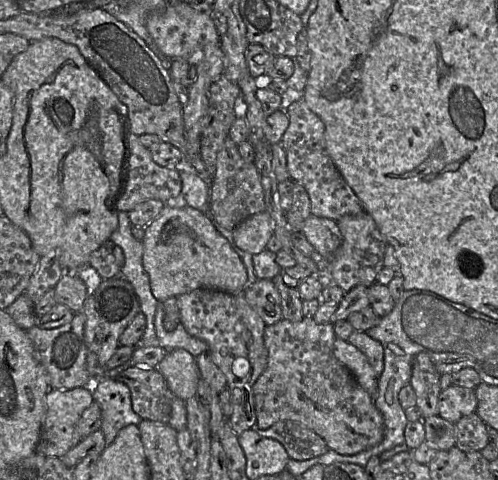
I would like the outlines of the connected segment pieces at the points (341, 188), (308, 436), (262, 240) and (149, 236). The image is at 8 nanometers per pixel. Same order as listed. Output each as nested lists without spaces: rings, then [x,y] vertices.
[[[301,96],[287,99],[284,110],[289,126],[281,139],[287,156],[290,179],[303,185],[309,195],[311,214],[337,221],[343,216],[365,212],[355,192],[347,184],[325,148],[325,125]]]
[[[254,407],[249,408],[250,428],[259,436],[280,442],[289,458],[296,461],[309,460],[327,453],[330,449],[326,442],[314,431],[293,420],[279,421],[262,430],[257,425]]]
[[[263,211],[240,222],[233,229],[233,240],[237,247],[255,255],[266,249],[273,231],[273,219]]]
[[[183,202],[166,203],[160,215],[155,220],[152,221],[150,224],[148,224],[146,227],[141,227],[141,228],[145,229],[145,235],[142,240],[142,244],[144,248],[142,263],[145,271],[149,276],[152,294],[158,300],[158,302],[162,303],[170,297],[178,297],[182,294],[185,294],[197,288],[216,289],[229,294],[238,294],[244,292],[244,290],[246,289],[248,275],[247,275],[247,269],[242,259],[235,252],[230,242],[217,231],[217,229],[213,225],[211,219],[208,217],[206,212],[197,210]]]

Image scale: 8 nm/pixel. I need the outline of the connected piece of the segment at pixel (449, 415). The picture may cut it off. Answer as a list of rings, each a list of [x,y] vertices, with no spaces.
[[[451,385],[439,394],[438,415],[452,424],[462,417],[476,413],[475,388]]]

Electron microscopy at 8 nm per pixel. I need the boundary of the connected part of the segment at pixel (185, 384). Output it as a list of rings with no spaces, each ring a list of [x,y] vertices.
[[[183,349],[168,350],[157,365],[174,396],[186,401],[197,395],[200,374],[197,360]]]

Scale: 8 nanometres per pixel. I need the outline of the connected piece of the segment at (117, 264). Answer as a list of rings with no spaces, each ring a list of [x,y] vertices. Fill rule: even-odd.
[[[108,239],[90,254],[89,264],[96,270],[99,278],[105,280],[122,277],[121,269],[124,260],[123,250]]]

